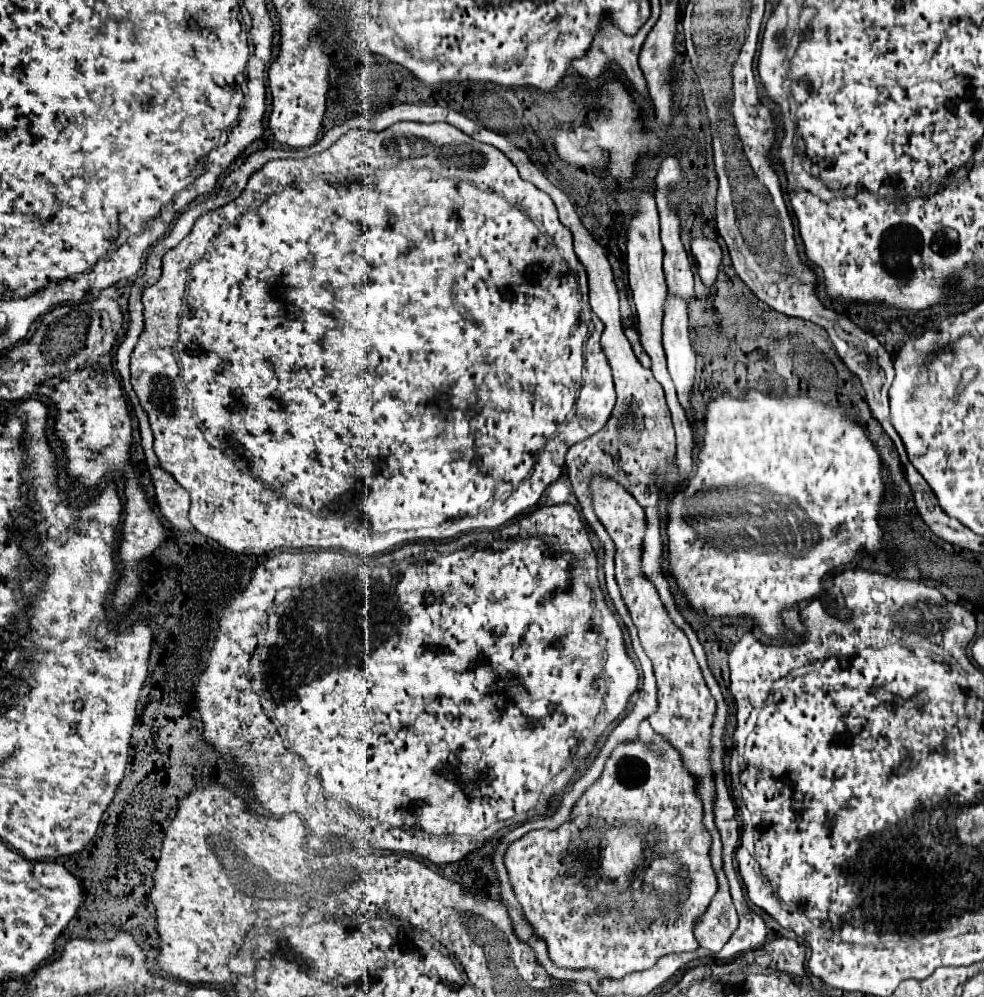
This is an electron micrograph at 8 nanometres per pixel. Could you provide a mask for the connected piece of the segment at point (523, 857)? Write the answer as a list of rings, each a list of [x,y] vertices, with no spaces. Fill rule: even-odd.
[[[644,721],[640,725],[640,737],[638,737],[636,743],[624,743],[622,747],[618,745],[614,749],[614,753],[606,761],[606,769],[604,769],[602,777],[574,805],[570,821],[566,821],[558,831],[546,831],[546,829],[530,831],[528,835],[524,835],[522,839],[518,839],[516,843],[510,845],[510,849],[506,853],[506,869],[510,873],[514,893],[516,893],[518,901],[524,909],[526,919],[536,929],[536,935],[546,941],[548,951],[550,951],[550,959],[558,967],[568,967],[568,969],[594,967],[598,971],[598,975],[602,975],[602,977],[620,979],[626,973],[650,969],[656,963],[656,959],[662,957],[662,955],[684,953],[684,951],[696,951],[698,949],[698,941],[694,939],[692,931],[694,931],[696,919],[706,911],[710,899],[714,897],[714,893],[718,889],[718,883],[716,883],[716,875],[712,871],[710,857],[708,857],[710,835],[702,825],[702,803],[696,795],[694,785],[696,785],[696,781],[684,769],[678,751],[668,741],[664,741],[658,733],[654,733],[654,729],[650,727],[648,721]],[[654,861],[660,861],[660,867],[652,867]]]

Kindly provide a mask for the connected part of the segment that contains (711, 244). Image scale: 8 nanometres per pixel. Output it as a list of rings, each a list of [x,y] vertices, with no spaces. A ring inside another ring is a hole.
[[[698,237],[692,241],[692,255],[698,265],[698,275],[706,287],[714,285],[718,277],[718,267],[722,261],[722,251],[716,241]]]

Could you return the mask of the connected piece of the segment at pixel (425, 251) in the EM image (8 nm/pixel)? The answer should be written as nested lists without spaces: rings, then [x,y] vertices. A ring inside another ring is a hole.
[[[402,121],[396,123],[384,131],[366,131],[366,129],[352,129],[344,133],[330,149],[306,157],[306,159],[278,159],[266,163],[260,171],[256,171],[244,193],[230,201],[228,205],[214,209],[206,215],[202,215],[196,223],[192,233],[180,241],[174,249],[170,249],[164,257],[164,271],[158,283],[150,285],[142,293],[142,305],[144,305],[144,331],[132,351],[130,371],[132,371],[132,387],[140,399],[140,405],[150,417],[150,425],[154,431],[154,451],[158,455],[160,467],[168,471],[184,489],[188,489],[192,497],[190,505],[190,523],[200,531],[202,535],[218,541],[222,547],[234,551],[234,553],[254,553],[264,555],[274,549],[332,549],[332,551],[348,551],[356,555],[374,555],[388,549],[394,549],[404,543],[412,541],[446,541],[452,537],[458,537],[460,533],[470,533],[476,529],[496,529],[504,525],[506,521],[516,519],[518,515],[526,513],[528,507],[536,505],[544,489],[554,483],[564,469],[564,457],[566,451],[600,431],[616,403],[614,383],[610,365],[606,361],[606,355],[600,347],[600,335],[604,331],[604,323],[594,315],[588,303],[588,283],[586,283],[586,271],[584,265],[576,259],[574,247],[572,247],[572,235],[566,231],[566,227],[558,221],[556,207],[552,199],[536,189],[532,183],[520,179],[518,169],[506,155],[486,143],[474,141],[460,129],[448,125],[448,123],[412,123]]]

